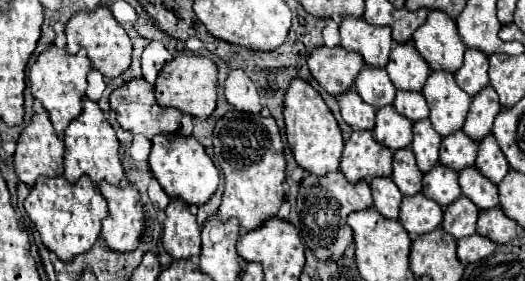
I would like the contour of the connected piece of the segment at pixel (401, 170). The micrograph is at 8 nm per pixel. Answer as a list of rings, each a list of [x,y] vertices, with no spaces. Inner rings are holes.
[[[400,148],[394,152],[394,172],[392,178],[402,194],[412,196],[422,190],[422,172],[416,164],[414,152],[410,148]]]

